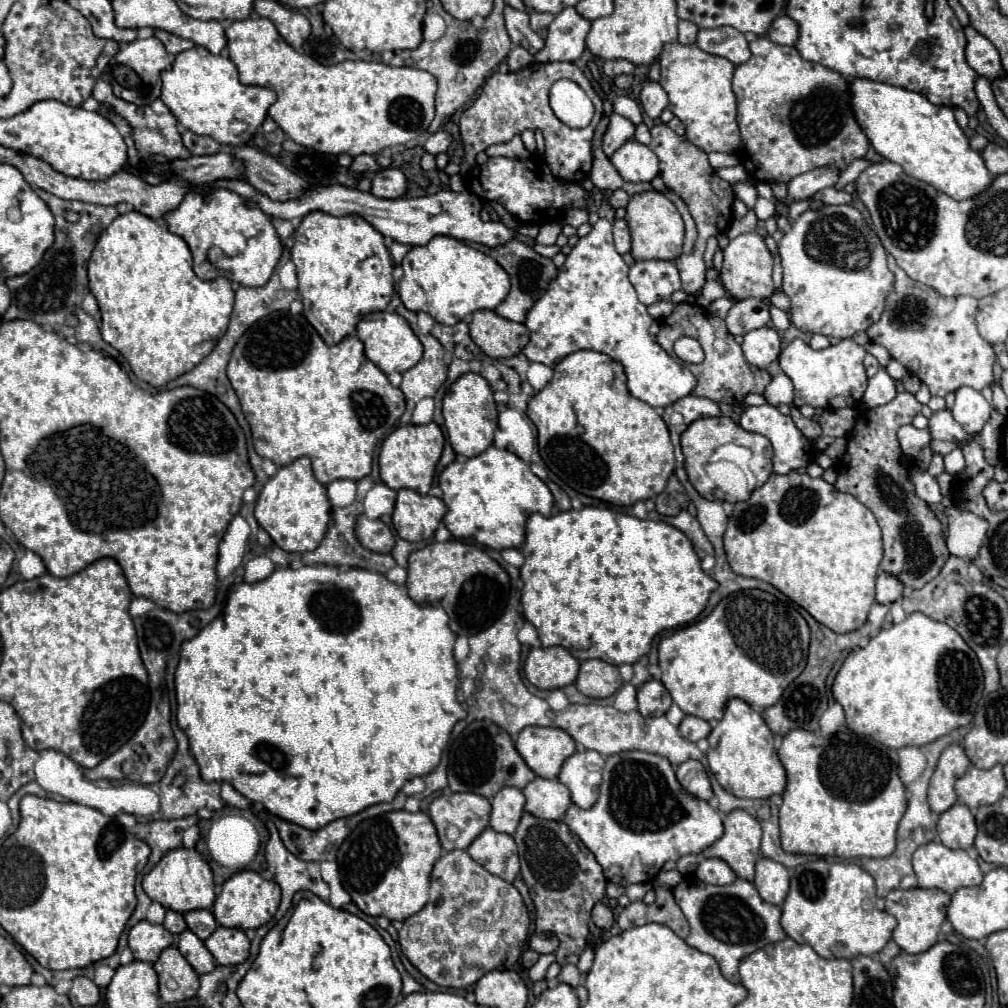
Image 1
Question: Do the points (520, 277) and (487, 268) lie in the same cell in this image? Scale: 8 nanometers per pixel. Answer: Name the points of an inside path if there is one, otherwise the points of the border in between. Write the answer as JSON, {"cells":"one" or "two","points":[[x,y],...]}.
{"cells":"two","points":[[492,255],[495,261],[509,274],[511,280],[510,293],[495,310]]}

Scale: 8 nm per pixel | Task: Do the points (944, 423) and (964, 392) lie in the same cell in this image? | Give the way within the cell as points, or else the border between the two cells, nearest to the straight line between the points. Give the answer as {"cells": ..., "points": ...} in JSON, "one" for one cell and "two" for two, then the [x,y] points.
{"cells":"two","points":[[950,410],[955,421],[974,438]]}

